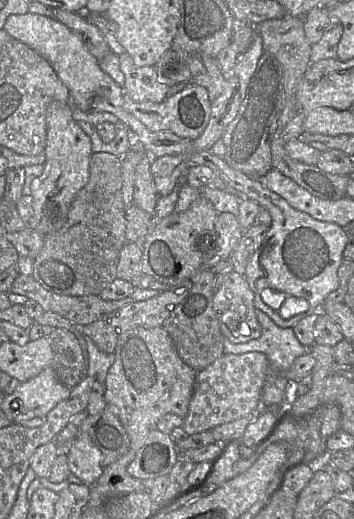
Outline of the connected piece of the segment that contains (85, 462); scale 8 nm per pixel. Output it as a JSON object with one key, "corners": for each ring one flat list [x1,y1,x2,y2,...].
{"corners":[[80,433,67,448,67,458,71,473,89,486,99,479,105,468,100,449]]}

